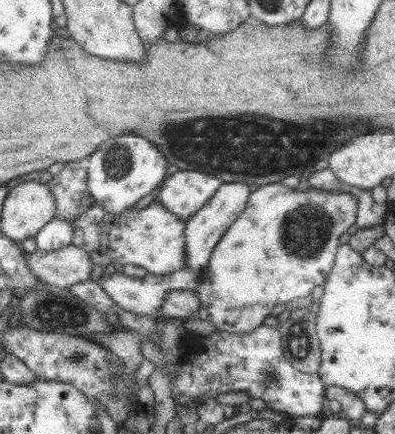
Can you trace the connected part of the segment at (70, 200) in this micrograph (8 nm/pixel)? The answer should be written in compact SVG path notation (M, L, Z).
M85 161L69 162L47 183L58 199L58 217L71 223L80 221L83 212L95 205L90 188L90 170Z

